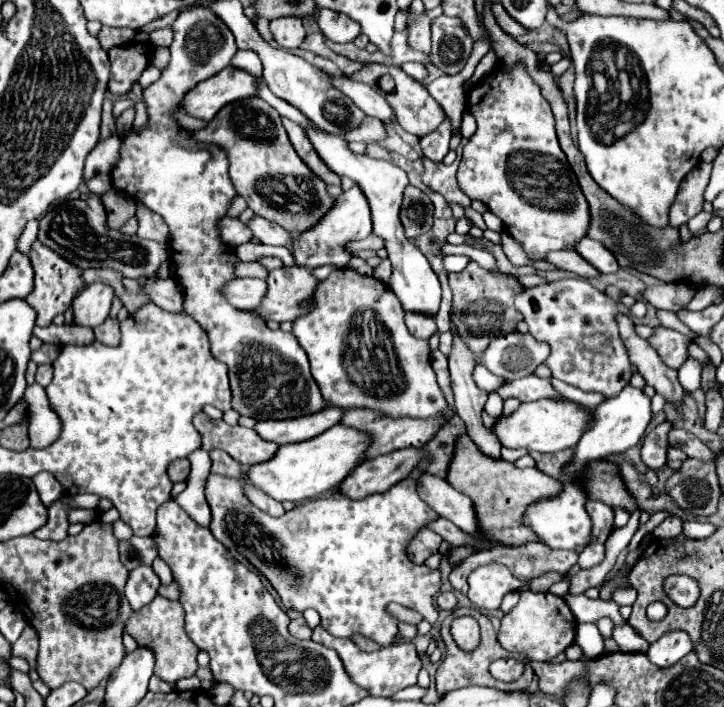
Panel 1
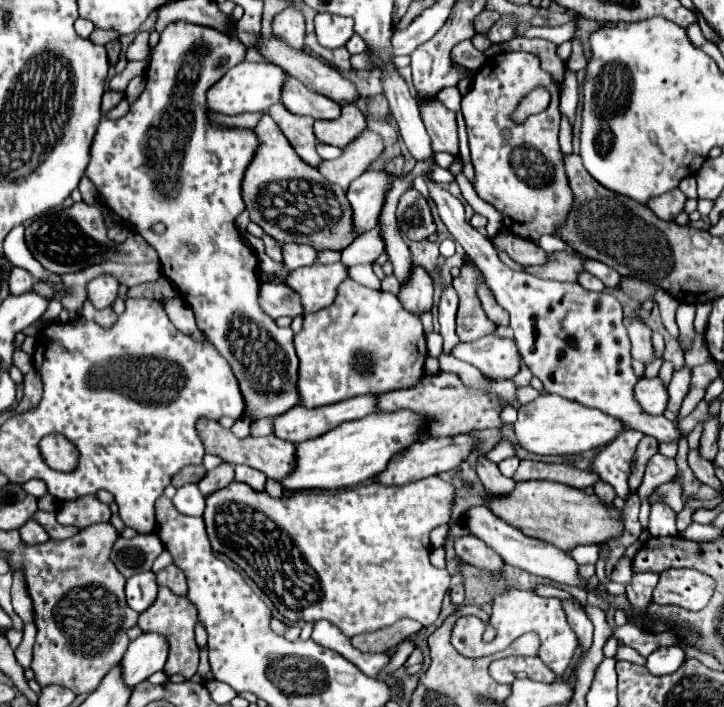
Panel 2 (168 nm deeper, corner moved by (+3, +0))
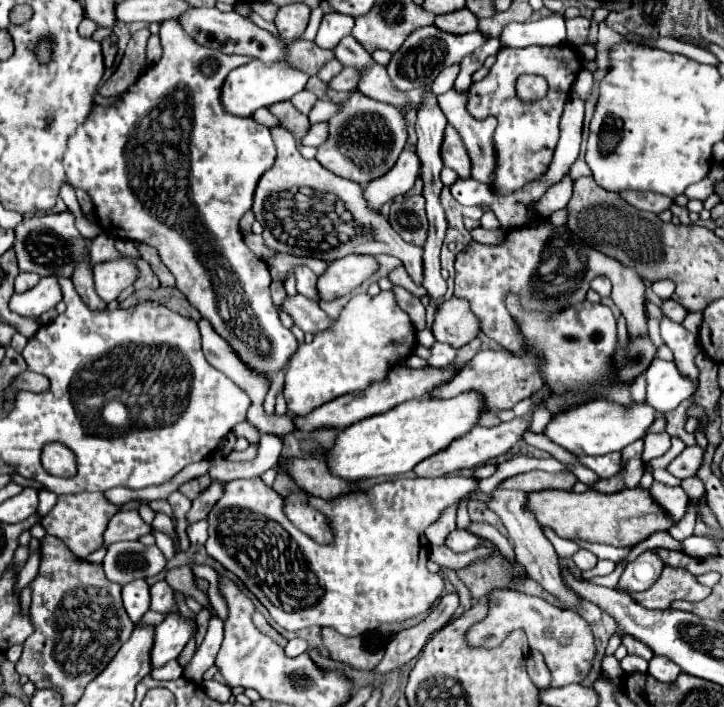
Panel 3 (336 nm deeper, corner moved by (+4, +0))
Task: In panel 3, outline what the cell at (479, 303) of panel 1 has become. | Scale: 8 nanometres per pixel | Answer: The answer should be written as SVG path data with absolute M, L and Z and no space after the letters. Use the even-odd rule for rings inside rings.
M452 298L444 302L434 312L432 334L438 342L446 342L452 348L460 348L476 338L480 332L480 322L472 316L468 304L462 298Z

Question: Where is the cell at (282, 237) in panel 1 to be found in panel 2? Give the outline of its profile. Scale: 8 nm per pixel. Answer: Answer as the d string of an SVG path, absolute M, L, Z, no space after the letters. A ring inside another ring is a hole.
M277 242L283 254L283 264L287 270L295 270L307 264L313 264L317 258L317 250L309 248L309 244L281 244Z

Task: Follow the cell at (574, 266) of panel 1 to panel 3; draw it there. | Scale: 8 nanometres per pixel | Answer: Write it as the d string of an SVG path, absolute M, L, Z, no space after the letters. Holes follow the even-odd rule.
M482 226L470 230L472 240L480 242L480 244L500 244L500 240L504 240L504 230L486 230Z

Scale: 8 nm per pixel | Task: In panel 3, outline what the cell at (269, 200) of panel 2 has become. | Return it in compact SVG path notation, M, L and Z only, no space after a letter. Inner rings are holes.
M272 128L272 138L278 150L278 158L274 168L270 168L258 182L252 212L256 220L264 226L262 238L264 244L274 252L284 252L292 256L310 256L324 262L340 260L348 254L390 254L402 260L406 272L412 276L416 284L422 284L422 248L404 242L390 226L390 222L382 216L380 210L368 208L364 200L364 188L358 182L340 178L326 170L316 160L306 160L298 152L294 136L284 128Z

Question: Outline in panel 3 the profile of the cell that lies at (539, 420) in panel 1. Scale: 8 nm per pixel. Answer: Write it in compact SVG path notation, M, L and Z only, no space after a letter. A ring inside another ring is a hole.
M596 400L576 406L568 412L556 414L550 420L544 434L552 442L564 446L576 456L602 456L618 452L628 444L642 440L648 434L648 428L656 420L656 416L658 412L650 404L632 404L632 408L620 408L620 404L608 404L606 400Z

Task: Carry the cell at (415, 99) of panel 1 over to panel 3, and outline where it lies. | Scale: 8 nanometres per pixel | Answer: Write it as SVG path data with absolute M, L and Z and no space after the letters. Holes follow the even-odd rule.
M448 124L446 126L446 138L442 144L442 160L444 166L452 168L460 178L470 178L470 160L468 160L468 152L464 148L464 142L460 140L460 134Z

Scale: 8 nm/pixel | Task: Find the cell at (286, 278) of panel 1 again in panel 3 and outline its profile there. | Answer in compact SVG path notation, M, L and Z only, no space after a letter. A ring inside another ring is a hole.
M352 254L328 264L324 276L318 278L318 292L322 300L334 300L354 292L378 270L374 256Z

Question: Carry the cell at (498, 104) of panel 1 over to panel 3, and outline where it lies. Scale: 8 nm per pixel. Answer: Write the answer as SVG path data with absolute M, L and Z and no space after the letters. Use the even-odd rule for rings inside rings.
M562 44L562 46L528 46L528 48L502 48L498 52L498 60L496 64L490 68L490 74L480 80L474 82L470 86L468 92L468 112L482 120L486 116L494 116L498 120L496 126L496 134L494 134L494 144L496 144L496 182L494 188L500 194L510 194L518 188L522 188L524 184L532 182L534 178L538 178L540 174L546 172L548 164L552 162L552 154L554 148L558 144L558 136L560 136L560 116L564 112L564 104L572 92L572 84L578 76L578 72L582 70L582 56L578 54L578 48L572 44ZM526 72L526 74L538 74L542 78L546 78L548 82L548 92L544 98L534 100L534 102L524 102L518 98L516 94L516 78Z

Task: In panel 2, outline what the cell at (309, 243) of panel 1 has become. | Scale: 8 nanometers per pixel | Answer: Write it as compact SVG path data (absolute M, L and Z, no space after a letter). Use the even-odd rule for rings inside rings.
M371 170L361 174L347 188L347 200L353 208L353 230L357 236L373 230L383 206L385 190L391 184L391 174L385 170Z

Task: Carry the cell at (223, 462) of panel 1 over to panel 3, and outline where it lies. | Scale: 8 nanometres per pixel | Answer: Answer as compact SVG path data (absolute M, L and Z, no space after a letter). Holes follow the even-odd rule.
M212 482L212 486L208 490L204 490L194 502L192 502L192 508L186 516L186 524L190 526L192 522L198 522L198 520L206 520L208 512L212 510L212 506L220 500L222 496L222 486L220 482Z

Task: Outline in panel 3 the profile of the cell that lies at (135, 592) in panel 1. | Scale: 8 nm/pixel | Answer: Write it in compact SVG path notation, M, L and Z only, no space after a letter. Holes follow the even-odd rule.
M134 580L122 586L122 602L124 608L134 624L140 622L140 618L150 608L150 586L144 580Z

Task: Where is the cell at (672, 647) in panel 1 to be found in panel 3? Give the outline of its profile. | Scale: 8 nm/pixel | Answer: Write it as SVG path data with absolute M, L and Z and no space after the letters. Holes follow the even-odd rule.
M654 656L654 658L650 660L648 674L654 676L656 680L660 680L660 682L672 682L672 680L676 680L676 676L680 674L680 668L678 668L672 660L668 660L668 658L664 658L664 656Z

